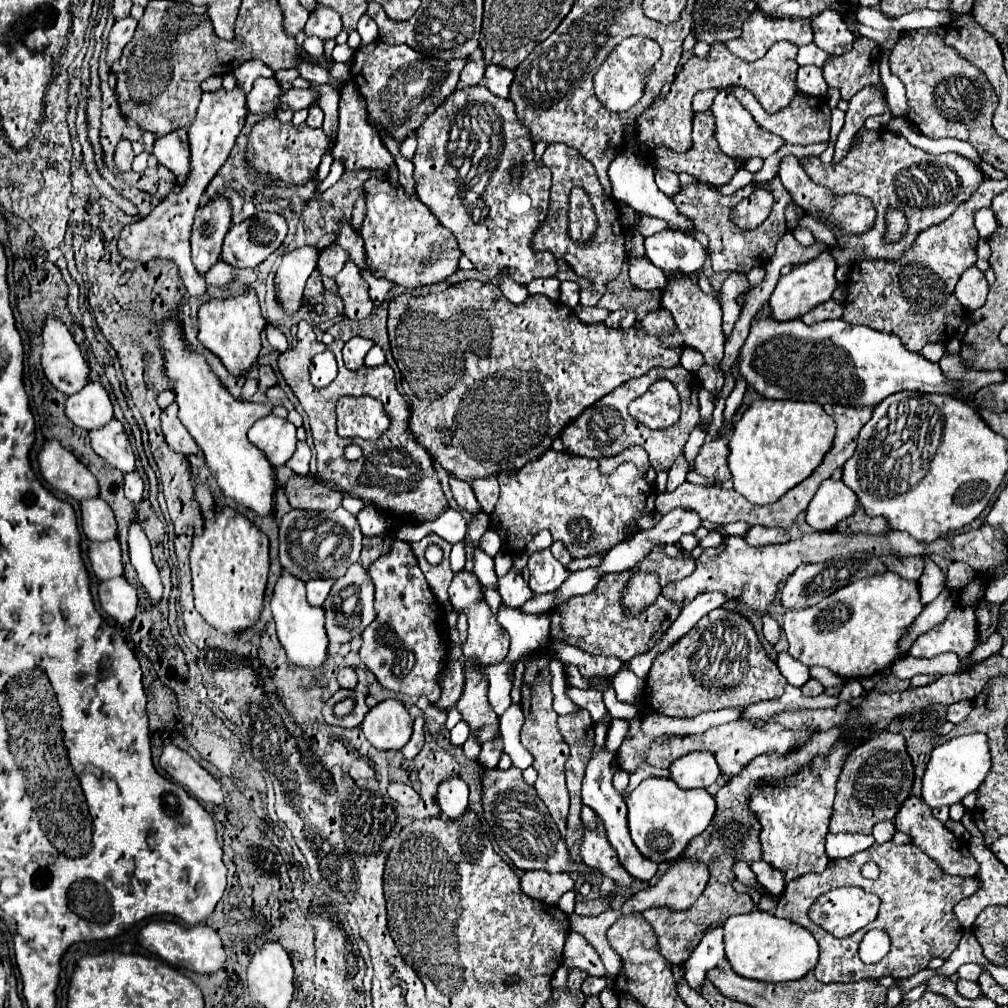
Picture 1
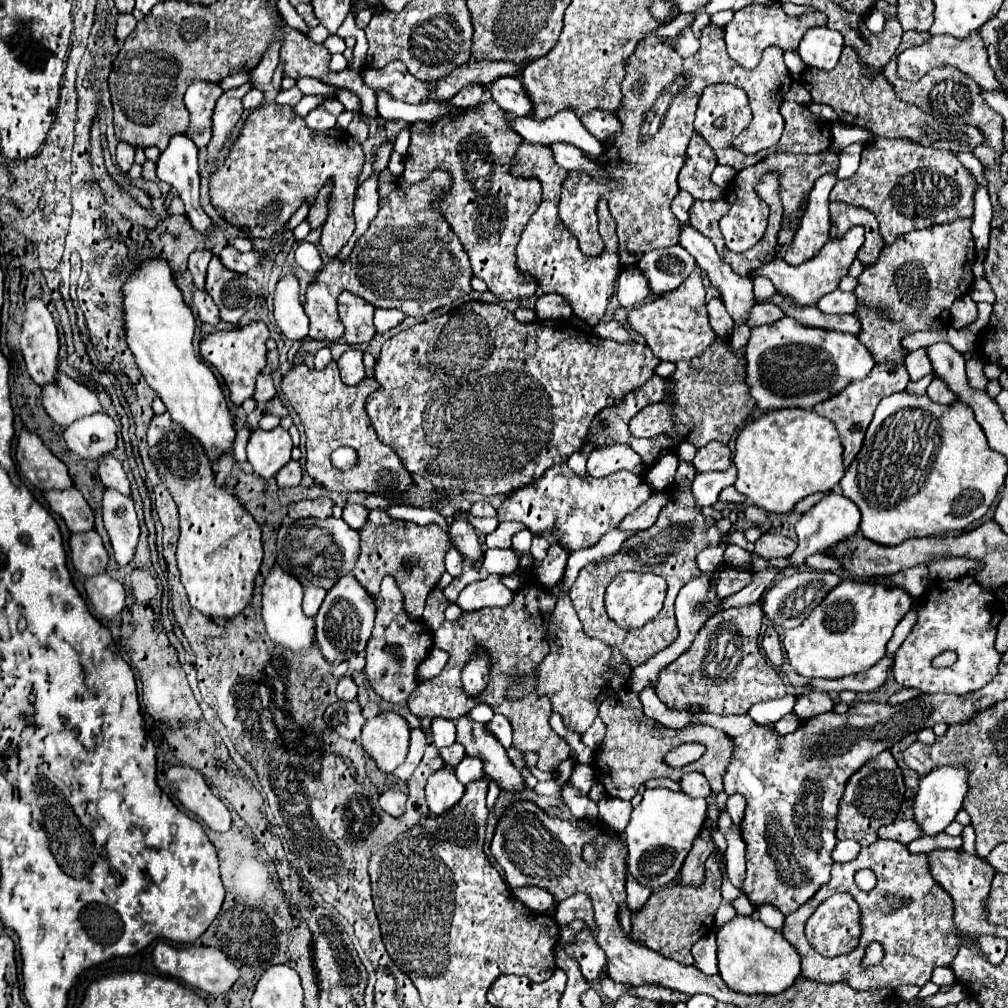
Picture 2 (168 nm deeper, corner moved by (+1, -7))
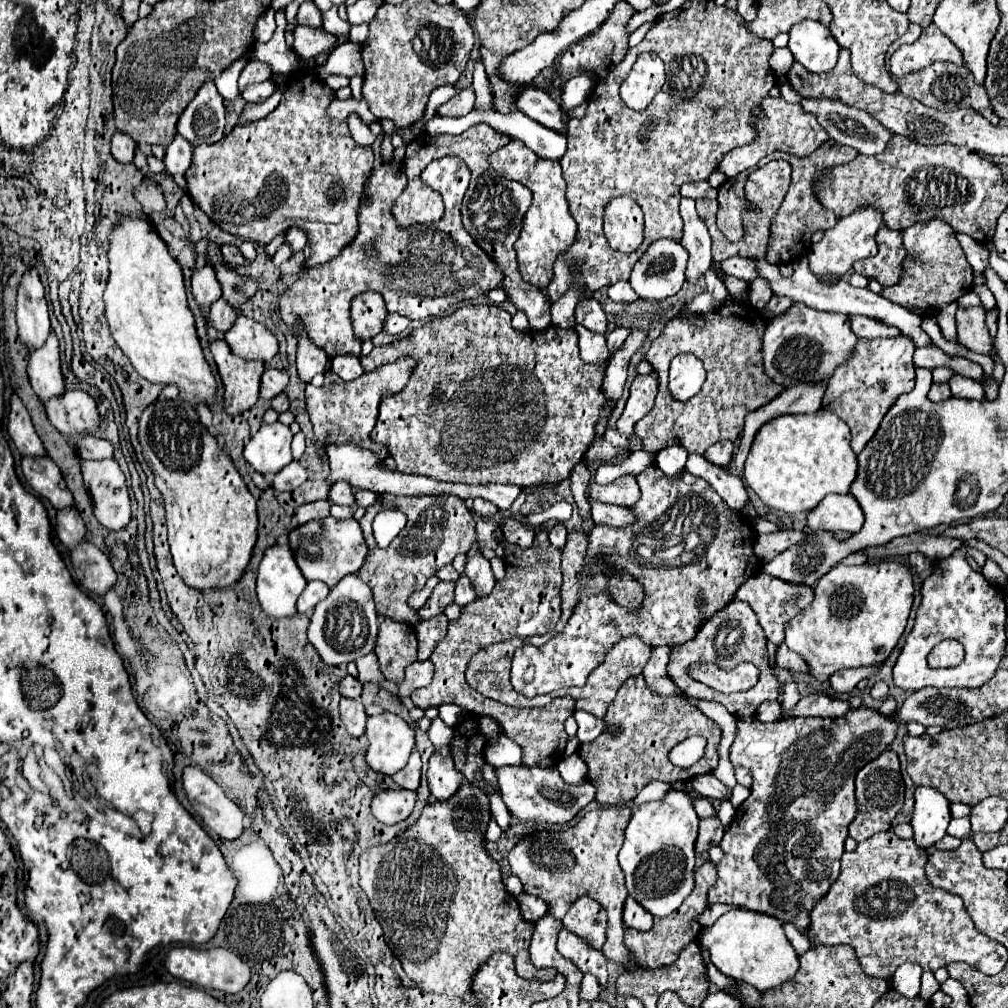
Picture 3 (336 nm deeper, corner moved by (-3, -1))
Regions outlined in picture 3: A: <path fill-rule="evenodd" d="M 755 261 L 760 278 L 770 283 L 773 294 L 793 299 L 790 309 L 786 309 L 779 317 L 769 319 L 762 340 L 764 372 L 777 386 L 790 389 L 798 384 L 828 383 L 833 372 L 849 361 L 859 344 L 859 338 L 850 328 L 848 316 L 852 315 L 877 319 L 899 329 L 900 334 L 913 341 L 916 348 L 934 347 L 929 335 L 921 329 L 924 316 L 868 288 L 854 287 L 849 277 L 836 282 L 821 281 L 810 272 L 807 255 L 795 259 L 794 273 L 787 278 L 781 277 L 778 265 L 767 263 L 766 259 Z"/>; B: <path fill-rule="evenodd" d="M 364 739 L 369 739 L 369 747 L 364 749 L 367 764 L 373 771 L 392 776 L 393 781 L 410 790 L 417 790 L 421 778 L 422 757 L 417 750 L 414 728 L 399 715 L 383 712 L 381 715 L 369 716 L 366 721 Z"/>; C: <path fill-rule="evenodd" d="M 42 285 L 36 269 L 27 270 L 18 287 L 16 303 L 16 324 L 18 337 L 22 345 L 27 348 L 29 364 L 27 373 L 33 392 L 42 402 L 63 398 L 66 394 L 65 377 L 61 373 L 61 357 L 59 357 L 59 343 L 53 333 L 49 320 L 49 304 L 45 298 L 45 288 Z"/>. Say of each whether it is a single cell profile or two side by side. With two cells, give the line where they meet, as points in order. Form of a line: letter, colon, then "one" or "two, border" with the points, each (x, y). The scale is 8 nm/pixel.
A: two, border (793, 302), (800, 301), (817, 310), (836, 312), (847, 316)
B: two, border (414, 746), (411, 749), (407, 762), (392, 776)
C: two, border (52, 331), (44, 343), (30, 354)

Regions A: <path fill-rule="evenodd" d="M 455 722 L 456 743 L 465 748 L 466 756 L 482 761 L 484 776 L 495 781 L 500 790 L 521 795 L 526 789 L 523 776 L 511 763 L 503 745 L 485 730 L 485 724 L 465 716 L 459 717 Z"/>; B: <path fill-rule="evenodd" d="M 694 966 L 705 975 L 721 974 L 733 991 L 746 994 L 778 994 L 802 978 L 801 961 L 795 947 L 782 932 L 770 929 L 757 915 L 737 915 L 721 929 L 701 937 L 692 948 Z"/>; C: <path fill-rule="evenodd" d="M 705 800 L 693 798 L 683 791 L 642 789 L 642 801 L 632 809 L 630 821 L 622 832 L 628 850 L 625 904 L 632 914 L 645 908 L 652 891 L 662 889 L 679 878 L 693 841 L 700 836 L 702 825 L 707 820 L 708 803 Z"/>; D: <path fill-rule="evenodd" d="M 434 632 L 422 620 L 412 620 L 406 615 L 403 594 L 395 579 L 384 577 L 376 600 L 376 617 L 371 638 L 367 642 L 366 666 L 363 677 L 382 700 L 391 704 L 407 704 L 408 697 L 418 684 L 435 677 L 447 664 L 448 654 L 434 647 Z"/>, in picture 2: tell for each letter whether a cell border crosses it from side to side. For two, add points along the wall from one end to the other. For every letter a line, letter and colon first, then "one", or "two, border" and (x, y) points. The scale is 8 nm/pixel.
A: one
B: two, border (715, 931), (715, 956), (718, 973)
C: two, border (627, 872), (639, 882), (650, 892)
D: two, border (433, 646), (414, 671), (414, 678), (417, 684)

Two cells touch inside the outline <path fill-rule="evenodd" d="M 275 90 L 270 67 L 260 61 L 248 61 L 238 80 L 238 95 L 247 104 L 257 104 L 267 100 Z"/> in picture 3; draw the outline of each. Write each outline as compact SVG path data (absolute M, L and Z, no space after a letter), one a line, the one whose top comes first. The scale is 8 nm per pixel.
M248 61L245 69L241 72L238 80L238 95L241 96L243 89L251 84L268 81L272 79L272 72L269 66L260 61Z
M272 79L257 84L251 84L243 89L241 98L247 104L257 104L267 100L276 90L276 84Z

